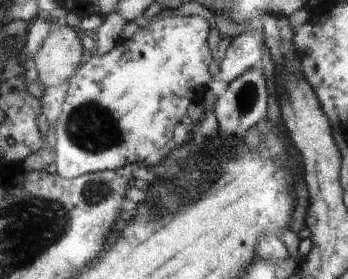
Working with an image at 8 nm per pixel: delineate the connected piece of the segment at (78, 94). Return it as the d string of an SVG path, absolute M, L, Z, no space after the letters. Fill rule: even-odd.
M173 16L165 17L157 21L153 21L149 26L140 28L131 39L120 41L117 47L104 56L94 55L84 63L81 69L69 81L68 94L64 105L63 115L56 123L57 129L55 133L59 138L57 141L57 165L59 165L59 173L65 179L77 179L85 174L102 172L105 170L118 170L131 164L143 165L155 151L163 149L165 145L169 145L175 140L177 126L185 119L185 115L189 115L189 107L193 103L201 103L209 93L209 85L213 83L213 75L211 71L211 63L213 63L213 51L209 47L209 37L211 37L211 21L201 16Z

